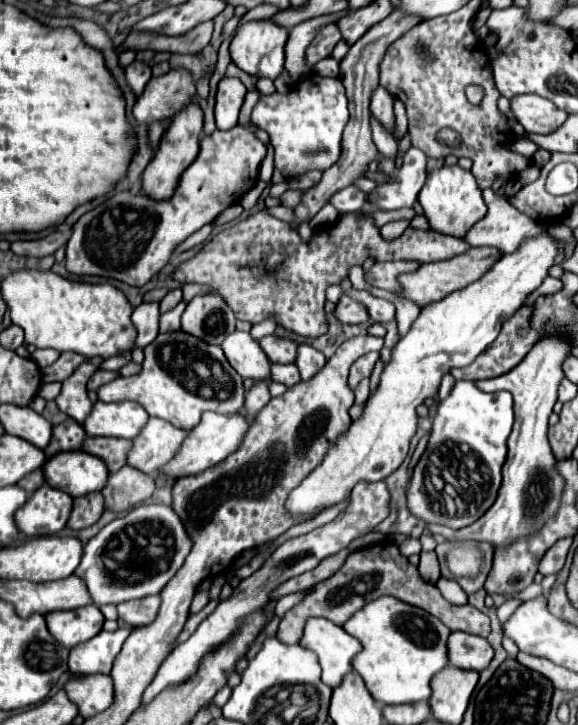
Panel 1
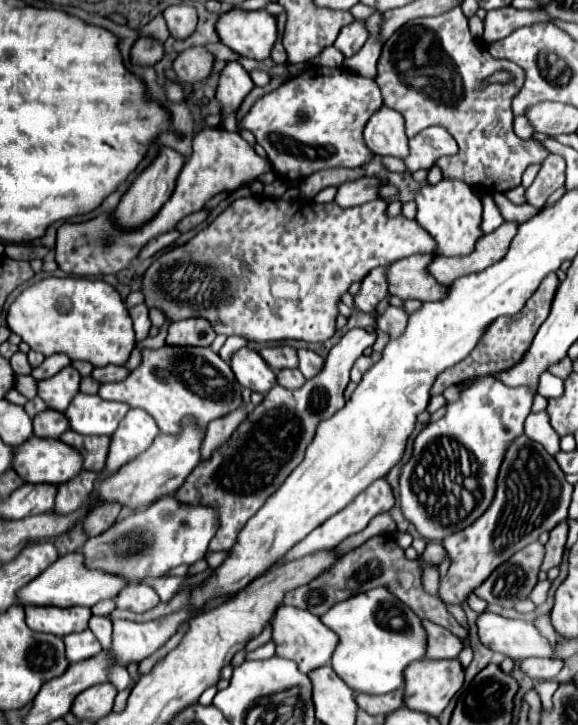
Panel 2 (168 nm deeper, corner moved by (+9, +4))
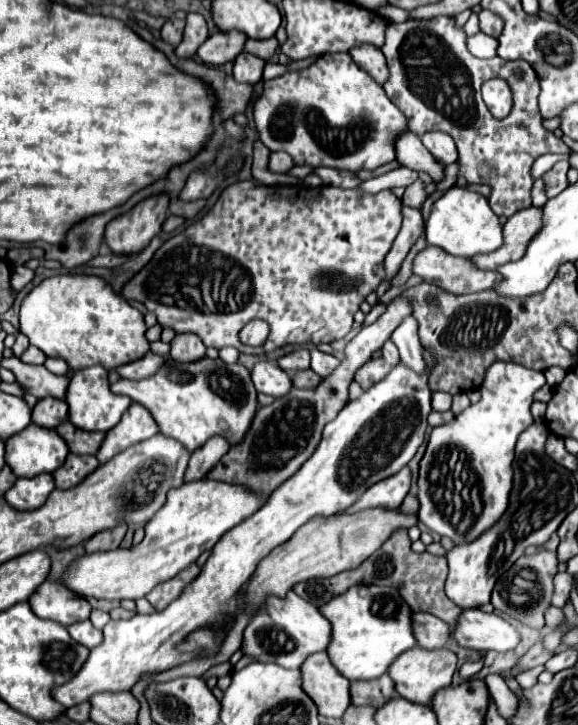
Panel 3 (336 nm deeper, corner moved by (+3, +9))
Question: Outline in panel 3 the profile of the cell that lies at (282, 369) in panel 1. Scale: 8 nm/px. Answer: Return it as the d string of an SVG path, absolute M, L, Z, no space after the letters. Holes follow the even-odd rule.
M307 369L307 371L297 371L291 379L293 379L293 385L297 389L315 389L319 385L319 379L321 377L315 371Z

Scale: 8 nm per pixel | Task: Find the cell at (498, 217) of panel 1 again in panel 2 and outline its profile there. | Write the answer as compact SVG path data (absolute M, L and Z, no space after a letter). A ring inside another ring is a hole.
M485 194L481 198L481 202L483 202L483 222L481 222L481 230L485 234L489 234L489 232L497 230L501 224L505 224L505 218L501 216L501 210L495 204L495 200L493 200L491 194Z

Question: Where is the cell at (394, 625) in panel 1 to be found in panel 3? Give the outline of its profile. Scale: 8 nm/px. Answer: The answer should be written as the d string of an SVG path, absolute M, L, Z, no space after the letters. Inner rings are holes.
M355 585L347 589L347 593L333 597L327 605L321 605L319 611L333 627L327 655L349 681L381 677L403 651L417 645L411 631L411 609L395 589Z

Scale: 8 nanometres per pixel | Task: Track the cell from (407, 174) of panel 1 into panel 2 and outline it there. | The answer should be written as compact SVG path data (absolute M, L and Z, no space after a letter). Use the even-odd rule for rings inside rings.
M429 126L409 140L409 156L403 160L407 172L431 168L437 158L457 154L457 142L441 126Z

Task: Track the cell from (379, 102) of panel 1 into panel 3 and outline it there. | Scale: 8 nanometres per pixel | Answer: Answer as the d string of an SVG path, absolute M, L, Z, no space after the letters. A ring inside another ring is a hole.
M403 133L395 143L395 151L397 151L397 161L403 163L405 167L415 171L425 171L433 179L433 183L443 181L445 165L439 165L439 161L431 157L431 153L423 147L419 135Z

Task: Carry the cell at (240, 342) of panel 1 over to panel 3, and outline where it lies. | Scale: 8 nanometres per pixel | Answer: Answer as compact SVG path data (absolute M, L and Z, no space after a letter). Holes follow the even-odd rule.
M269 361L257 363L251 369L251 377L253 377L255 389L259 393L265 393L265 395L271 395L271 397L283 397L293 387L289 373L285 373L283 369L279 369L277 365L273 365Z

